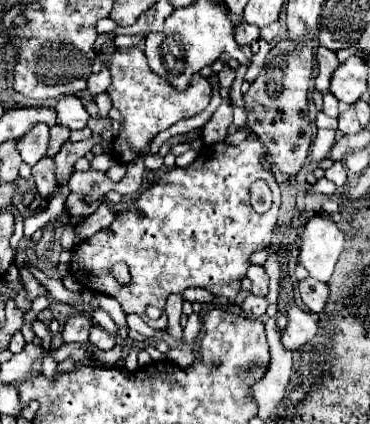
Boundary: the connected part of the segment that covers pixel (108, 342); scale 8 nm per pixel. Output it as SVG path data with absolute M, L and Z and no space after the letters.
M93 326L93 328L91 328L89 342L95 344L99 350L111 350L111 348L117 344L117 342L115 342L115 336L109 334L107 330L103 330L101 326Z

